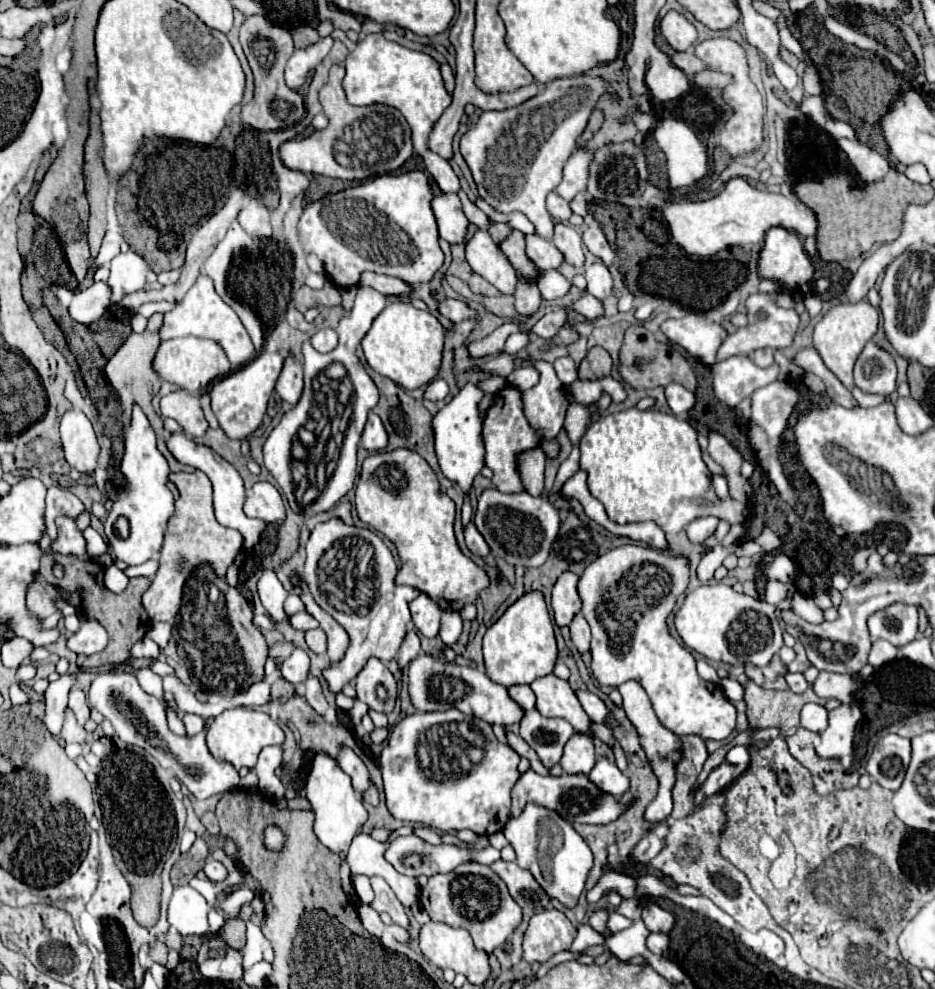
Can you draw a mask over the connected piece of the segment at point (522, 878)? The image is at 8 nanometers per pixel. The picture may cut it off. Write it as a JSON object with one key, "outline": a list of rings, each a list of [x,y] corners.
{"outline":[[[497,860],[495,864],[491,864],[491,868],[503,878],[511,896],[523,910],[543,910],[545,906],[549,906],[549,896],[545,894],[545,890],[541,890],[533,874],[519,868],[517,862]]]}

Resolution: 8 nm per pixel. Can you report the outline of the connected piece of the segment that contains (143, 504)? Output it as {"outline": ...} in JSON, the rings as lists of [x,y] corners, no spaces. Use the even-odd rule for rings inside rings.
{"outline":[[[133,406],[133,418],[129,424],[125,424],[125,456],[121,462],[121,472],[127,478],[127,484],[123,490],[117,490],[117,500],[113,502],[113,508],[105,520],[105,534],[107,540],[113,544],[113,554],[117,556],[117,560],[123,560],[133,566],[147,562],[153,556],[153,552],[161,548],[167,522],[175,510],[173,494],[167,488],[171,474],[169,464],[157,450],[155,432],[139,406]],[[119,516],[127,516],[131,524],[129,538],[125,540],[119,538],[119,534],[115,532],[115,520]]]}

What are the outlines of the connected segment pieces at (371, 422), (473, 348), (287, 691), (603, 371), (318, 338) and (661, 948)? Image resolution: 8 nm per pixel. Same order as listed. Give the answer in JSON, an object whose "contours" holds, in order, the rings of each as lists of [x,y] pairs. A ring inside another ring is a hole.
{"contours":[[[[371,412],[369,414],[369,420],[365,424],[365,430],[363,430],[363,436],[361,436],[361,446],[369,452],[379,452],[387,446],[387,432],[385,432],[385,426],[381,422],[381,418]]],[[[507,322],[501,328],[497,328],[493,334],[489,334],[487,338],[467,344],[469,356],[471,358],[483,358],[483,356],[497,356],[497,354],[501,354],[503,352],[503,346],[505,346],[505,340],[515,330],[519,330],[519,326],[513,324],[513,322]]],[[[283,678],[275,680],[275,682],[273,682],[273,686],[271,686],[271,696],[273,696],[275,700],[279,700],[279,702],[289,700],[293,694],[295,694],[295,686],[293,686],[293,684],[289,684],[289,682],[285,682]]],[[[593,346],[587,350],[587,356],[577,366],[577,374],[579,374],[579,378],[585,378],[585,380],[597,380],[597,378],[609,374],[611,364],[613,362],[611,362],[611,356],[607,354],[607,350],[603,350],[601,346]]],[[[321,328],[311,336],[311,344],[317,352],[331,352],[337,346],[337,332],[333,328]]],[[[661,932],[650,933],[646,945],[653,954],[663,954],[669,946],[669,936],[667,934],[661,934]]]]}

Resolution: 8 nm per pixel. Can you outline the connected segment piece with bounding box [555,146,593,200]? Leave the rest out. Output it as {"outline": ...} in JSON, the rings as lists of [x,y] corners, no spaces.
{"outline":[[[585,146],[585,148],[575,150],[563,166],[563,180],[555,192],[565,200],[573,200],[575,194],[587,190],[585,182],[589,180],[591,162],[593,162],[593,148]]]}

